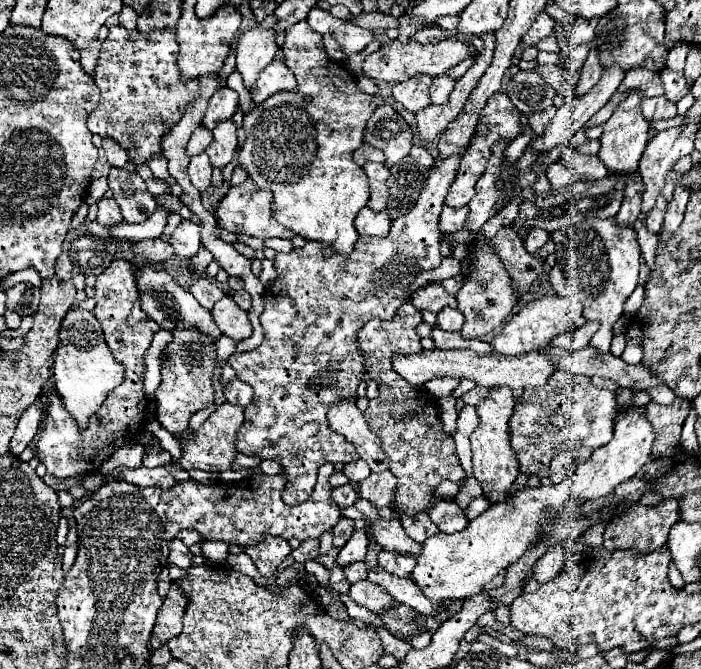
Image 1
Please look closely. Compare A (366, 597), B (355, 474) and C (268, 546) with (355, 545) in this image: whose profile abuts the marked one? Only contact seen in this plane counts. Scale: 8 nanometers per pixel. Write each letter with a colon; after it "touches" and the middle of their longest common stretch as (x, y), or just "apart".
A: apart
B: apart
C: apart

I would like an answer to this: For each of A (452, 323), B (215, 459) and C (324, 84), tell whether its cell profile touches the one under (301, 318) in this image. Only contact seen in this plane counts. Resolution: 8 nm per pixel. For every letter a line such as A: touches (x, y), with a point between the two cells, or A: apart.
A: apart
B: touches (237, 431)
C: touches (333, 248)

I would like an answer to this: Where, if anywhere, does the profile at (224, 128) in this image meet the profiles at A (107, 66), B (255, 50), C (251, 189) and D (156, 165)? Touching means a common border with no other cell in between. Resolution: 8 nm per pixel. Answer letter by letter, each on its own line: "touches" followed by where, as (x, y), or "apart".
A: apart
B: apart
C: apart
D: apart

